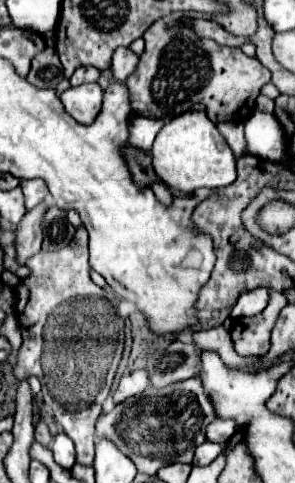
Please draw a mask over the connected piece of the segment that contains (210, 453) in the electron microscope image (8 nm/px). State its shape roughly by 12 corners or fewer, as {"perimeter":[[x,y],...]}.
{"perimeter":[[206,440],[196,448],[192,466],[206,466],[224,452]]}

